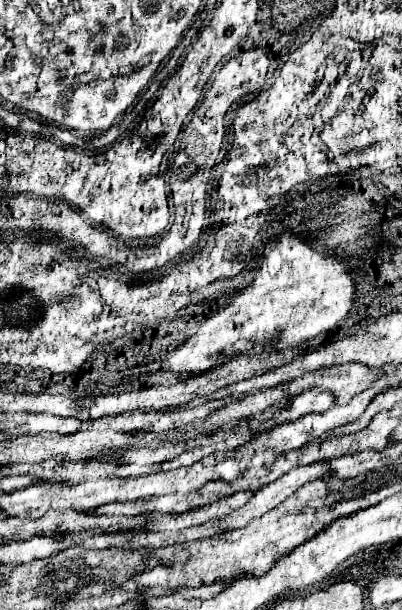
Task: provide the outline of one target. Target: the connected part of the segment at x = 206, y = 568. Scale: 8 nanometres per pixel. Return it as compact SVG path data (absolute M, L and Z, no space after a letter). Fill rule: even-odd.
M314 480L304 486L300 486L290 498L286 498L282 504L272 508L260 518L250 520L244 528L220 532L212 538L202 538L194 542L184 542L168 548L156 550L156 556L162 558L162 562L168 562L168 566L156 566L152 570L146 570L134 578L138 586L162 586L162 588L178 588L178 586L200 586L200 584L212 584L222 578L234 578L240 574L266 574L274 560L280 556L286 556L292 548L304 544L306 540L314 538L322 528L326 528L330 522L334 522L340 514L336 512L336 506L324 506L324 498L332 490L326 486L324 480ZM302 500L302 506L308 506L306 514L298 514L298 508L292 508L292 502L298 504Z

